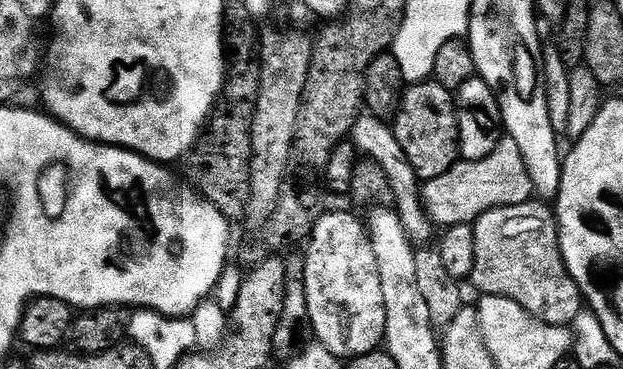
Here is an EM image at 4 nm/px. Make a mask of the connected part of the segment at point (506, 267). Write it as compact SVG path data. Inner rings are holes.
M535 203L491 208L474 221L475 257L469 284L476 288L476 293L484 296L504 296L517 302L532 316L544 320L547 324L571 326L578 318L579 311L585 308L583 292L563 261L559 245L559 222L555 218L552 205Z

